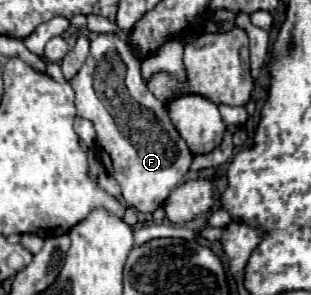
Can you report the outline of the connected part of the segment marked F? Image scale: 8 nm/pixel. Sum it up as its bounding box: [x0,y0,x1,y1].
[69,33,193,213]

